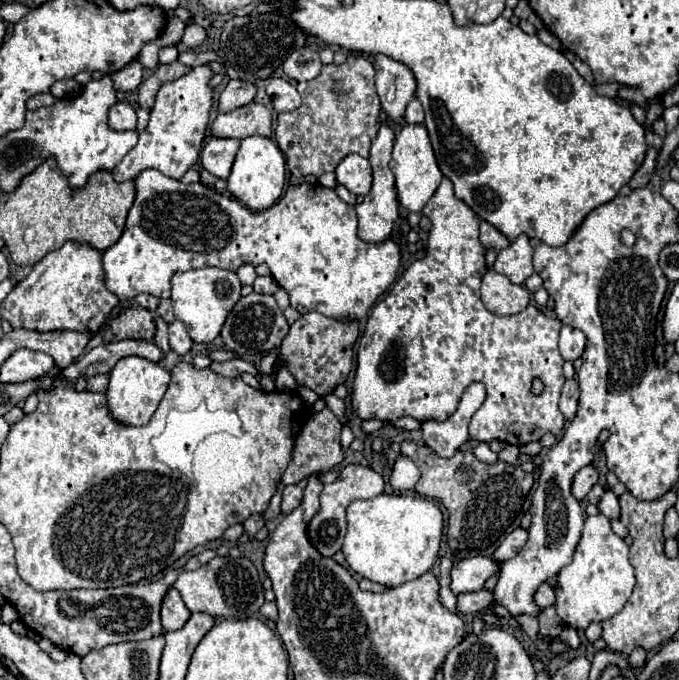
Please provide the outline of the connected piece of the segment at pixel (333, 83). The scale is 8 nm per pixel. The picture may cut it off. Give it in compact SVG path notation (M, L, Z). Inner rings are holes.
M349 56L343 64L327 64L321 68L321 74L309 82L299 84L299 92L303 98L303 104L287 114L279 114L275 138L277 144L285 156L287 170L291 176L321 176L323 172L333 172L337 164L351 152L357 152L359 156L369 154L369 146L373 138L377 136L379 124L381 124L381 102L375 92L375 68L373 64L363 56Z

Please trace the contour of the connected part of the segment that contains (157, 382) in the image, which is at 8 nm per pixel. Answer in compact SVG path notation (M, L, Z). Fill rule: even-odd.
M141 356L121 358L109 374L109 388L107 388L107 402L113 418L121 420L123 424L145 426L153 416L153 412L157 410L163 394L167 392L169 380L171 380L169 372L147 358Z

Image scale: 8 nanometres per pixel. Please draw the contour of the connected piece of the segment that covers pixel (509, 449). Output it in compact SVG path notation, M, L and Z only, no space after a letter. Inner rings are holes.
M507 444L507 446L499 452L499 458L501 458L503 462L507 462L507 464L519 464L519 448Z

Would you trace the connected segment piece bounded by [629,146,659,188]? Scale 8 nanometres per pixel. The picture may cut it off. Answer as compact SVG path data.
M649 148L647 150L647 156L645 156L645 162L641 164L641 168L633 174L633 178L631 178L631 182L629 182L629 186L631 188L643 188L645 184L649 184L649 180L651 180L651 176L653 176L653 172L655 172L655 160L657 160L657 148Z

